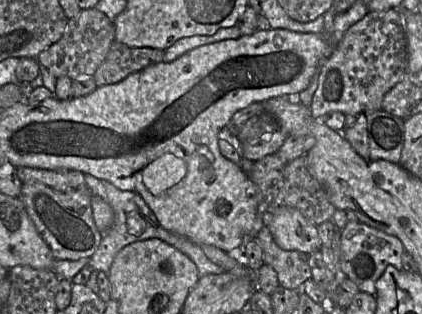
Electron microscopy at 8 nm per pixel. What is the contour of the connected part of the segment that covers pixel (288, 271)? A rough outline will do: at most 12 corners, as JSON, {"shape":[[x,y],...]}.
{"shape":[[267,225],[255,240],[279,286],[312,278],[310,254],[279,247]]}

